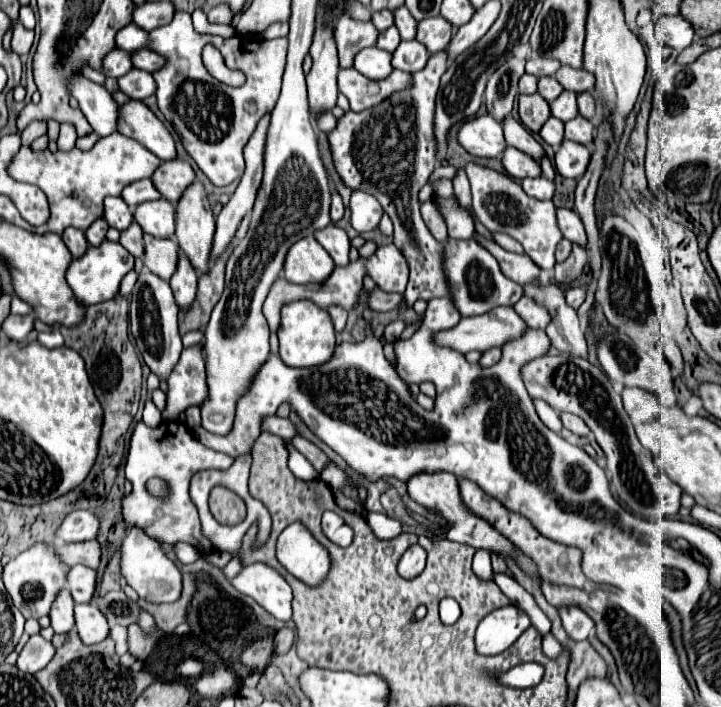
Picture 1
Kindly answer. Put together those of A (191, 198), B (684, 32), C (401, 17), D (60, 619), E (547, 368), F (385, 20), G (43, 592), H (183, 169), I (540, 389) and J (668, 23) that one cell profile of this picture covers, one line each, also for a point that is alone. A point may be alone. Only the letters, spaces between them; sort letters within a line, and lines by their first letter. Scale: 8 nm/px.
A
B J
C
D
E I
F
G
H

